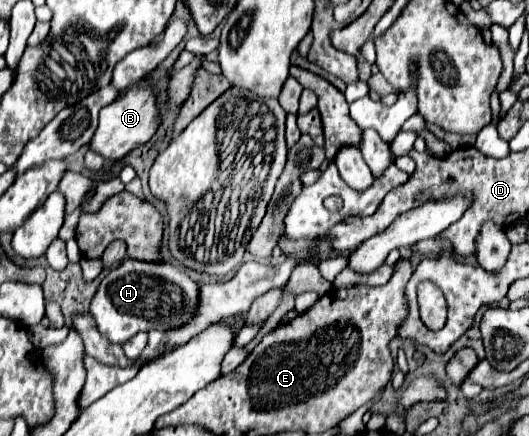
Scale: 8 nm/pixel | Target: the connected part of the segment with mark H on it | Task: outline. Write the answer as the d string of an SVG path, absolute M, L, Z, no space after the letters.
M126 258L102 278L92 298L90 312L94 312L92 316L104 338L114 344L124 344L138 332L148 332L152 328L170 330L188 322L196 308L196 294L198 284L172 264L150 264Z

